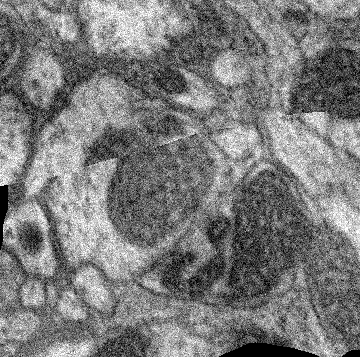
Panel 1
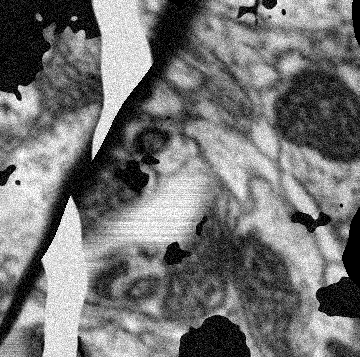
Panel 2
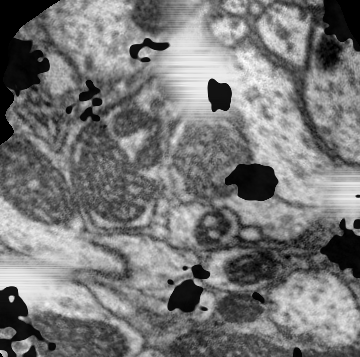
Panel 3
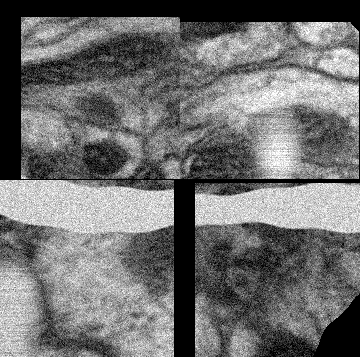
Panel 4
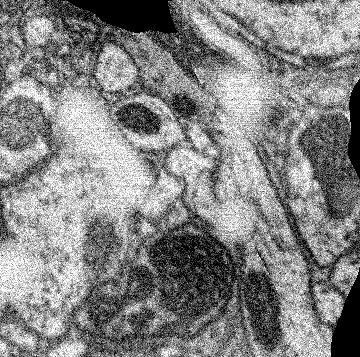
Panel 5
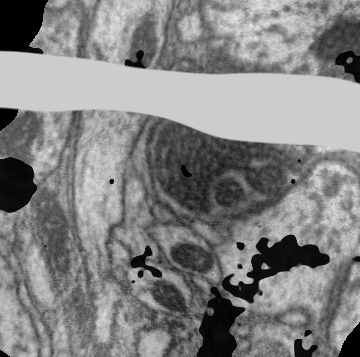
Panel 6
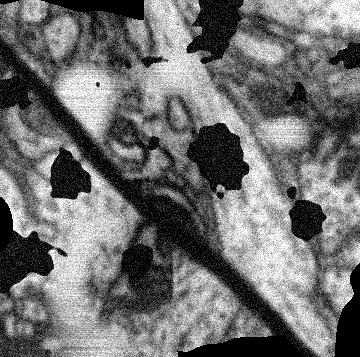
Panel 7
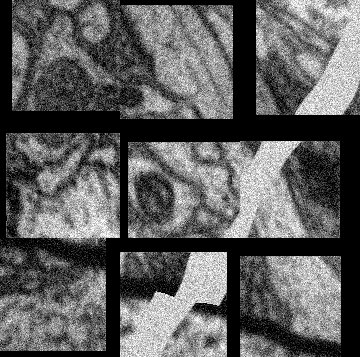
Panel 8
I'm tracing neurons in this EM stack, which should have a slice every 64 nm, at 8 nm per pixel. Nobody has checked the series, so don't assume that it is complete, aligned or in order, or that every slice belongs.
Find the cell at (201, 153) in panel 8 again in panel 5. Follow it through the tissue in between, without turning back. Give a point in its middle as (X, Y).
(196, 133)

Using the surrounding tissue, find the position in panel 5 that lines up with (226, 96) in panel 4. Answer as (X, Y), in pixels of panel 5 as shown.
(261, 216)

